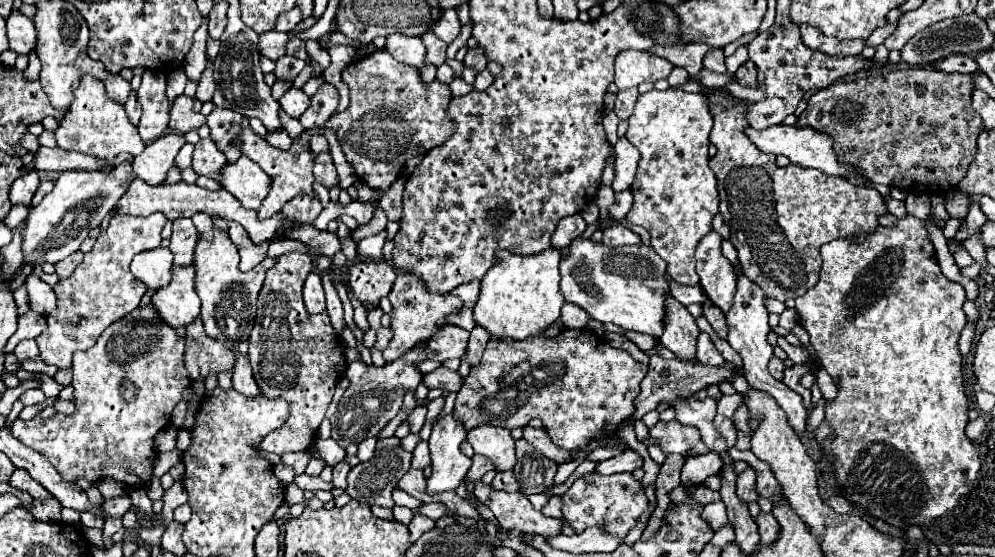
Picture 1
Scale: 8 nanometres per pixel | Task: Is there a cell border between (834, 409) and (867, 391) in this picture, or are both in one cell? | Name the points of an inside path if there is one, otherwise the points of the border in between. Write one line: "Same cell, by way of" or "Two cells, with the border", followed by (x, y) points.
Same cell, by way of (849, 399)

